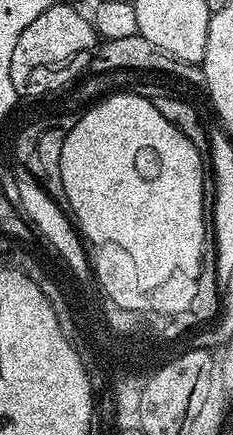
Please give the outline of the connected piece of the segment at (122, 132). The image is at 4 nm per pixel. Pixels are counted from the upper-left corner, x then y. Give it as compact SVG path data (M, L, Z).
M122 90L117 94L99 99L89 105L83 111L86 113L71 128L68 128L64 138L64 150L60 154L60 178L64 182L64 194L70 203L69 211L76 224L86 224L84 231L98 234L99 239L118 239L118 244L130 248L129 253L151 276L151 280L161 278L163 274L170 273L173 268L183 268L185 272L194 272L194 268L202 268L202 251L204 250L204 178L207 175L202 169L204 158L196 150L196 146L192 146L192 142L188 142L188 138L184 138L184 134L180 134L180 130L176 130L176 126L172 126L172 122L168 122L164 114L160 114L160 110L156 110L154 101L149 95L147 97L133 96L132 93L133 91L130 90Z

